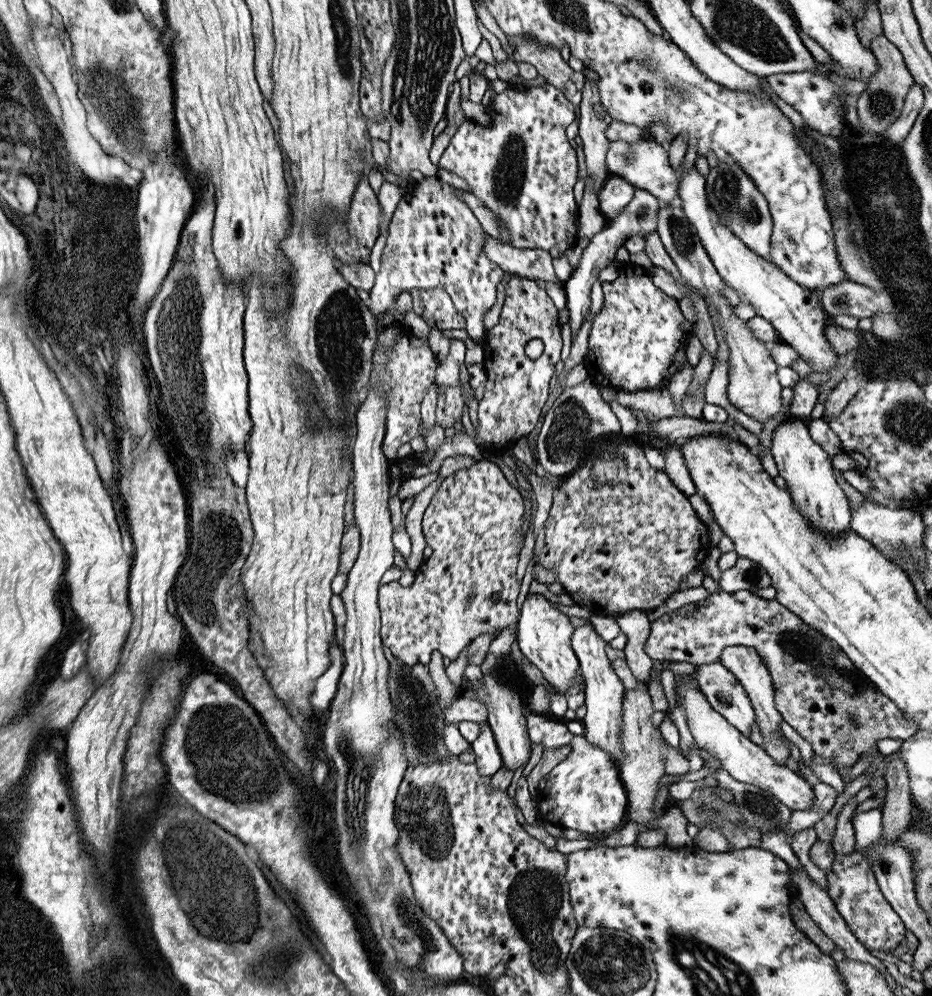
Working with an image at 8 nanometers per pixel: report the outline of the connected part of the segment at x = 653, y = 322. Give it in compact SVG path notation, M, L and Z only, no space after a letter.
M619 274L613 282L601 284L603 310L595 316L589 332L589 352L585 356L587 374L599 386L609 386L623 392L655 390L665 378L677 374L685 358L685 332L681 330L683 314L677 302L653 286L647 276Z

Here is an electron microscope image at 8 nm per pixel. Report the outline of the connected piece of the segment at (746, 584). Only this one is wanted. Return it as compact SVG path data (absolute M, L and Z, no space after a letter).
M737 558L733 568L721 572L721 578L717 580L717 584L721 586L721 592L735 594L735 592L751 592L757 588L767 588L771 586L771 578L753 560Z

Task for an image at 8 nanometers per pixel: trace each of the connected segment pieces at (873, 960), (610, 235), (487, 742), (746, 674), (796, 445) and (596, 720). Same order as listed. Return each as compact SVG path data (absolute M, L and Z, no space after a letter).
M791 872L791 876L793 876L793 888L797 890L799 902L805 906L805 912L807 912L809 918L823 930L823 934L835 942L835 946L837 946L837 950L843 954L843 958L847 958L847 960L857 960L857 962L863 962L863 964L871 964L873 968L877 968L877 970L883 974L883 978L889 980L891 976L889 976L889 972L885 970L885 966L881 964L881 960L879 960L877 956L873 956L873 954L855 938L855 934L847 928L845 920L835 912L835 904L829 900L829 894L827 894L821 886L817 886L817 882L813 882L807 874Z
M637 190L635 192L635 198L629 202L627 208L623 208L623 212L619 212L619 216L615 216L613 220L609 220L609 224L605 226L605 230L597 232L591 240L589 240L589 246L583 250L583 256L579 258L577 262L577 268L573 270L571 278L567 282L563 282L563 292L565 292L565 298L567 298L567 310L569 310L569 328L571 328L571 334L587 320L587 314L589 314L589 306L591 306L591 300L589 300L589 294L593 290L593 284L599 282L597 276L603 268L607 268L613 260L615 260L615 254L619 248L623 248L625 240L631 238L631 236L641 236L643 238L643 230L639 226L637 220L645 222L647 220L651 222L651 228L657 232L657 220L659 220L659 198L655 198L653 194L647 194L647 192L641 192Z
M487 720L481 722L481 732L479 738L471 744L469 748L469 758L471 762L475 762L477 766L477 774L479 776L493 776L497 770L503 768L503 760L497 748L497 742L493 738L493 730L491 726L485 726Z
M729 646L721 652L719 656L719 662L739 680L739 684L745 688L749 700L751 700L751 706L755 710L755 718L757 718L757 726L763 734L763 750L773 756L777 760L777 764L783 764L783 760L789 756L789 750L787 750L787 744L783 740L777 738L777 730L779 730L779 722L783 720L783 716L777 712L775 708L775 684L773 684L773 678L767 670L767 666L763 664L763 658L757 654L755 648L751 646Z
M789 418L781 422L771 438L771 456L777 464L779 476L785 478L787 490L793 496L793 502L797 508L801 508L801 514L811 520L811 524L819 530L827 532L841 532L849 530L851 524L851 508L841 492L841 488L835 482L833 470L831 470L831 458L821 450L821 444L815 444L807 432L807 418Z
M591 622L577 626L573 632L573 650L577 650L577 658L581 660L581 676L585 680L585 708L587 714L581 718L581 724L585 726L585 740L595 744L595 748L601 748L609 752L617 762L623 758L621 748L621 724L623 724L623 696L625 688L621 680L615 676L615 672L609 666L607 654L605 654L605 642L599 638L599 634L593 630Z

